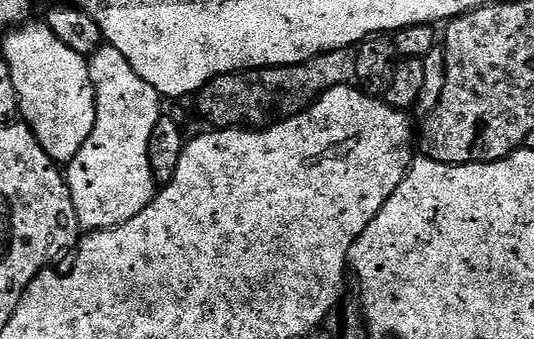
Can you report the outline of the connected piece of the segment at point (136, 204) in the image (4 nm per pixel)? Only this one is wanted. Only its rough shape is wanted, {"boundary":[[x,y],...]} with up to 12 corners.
{"boundary":[[109,44],[89,58],[97,123],[66,162],[83,231],[151,202],[149,87]]}

